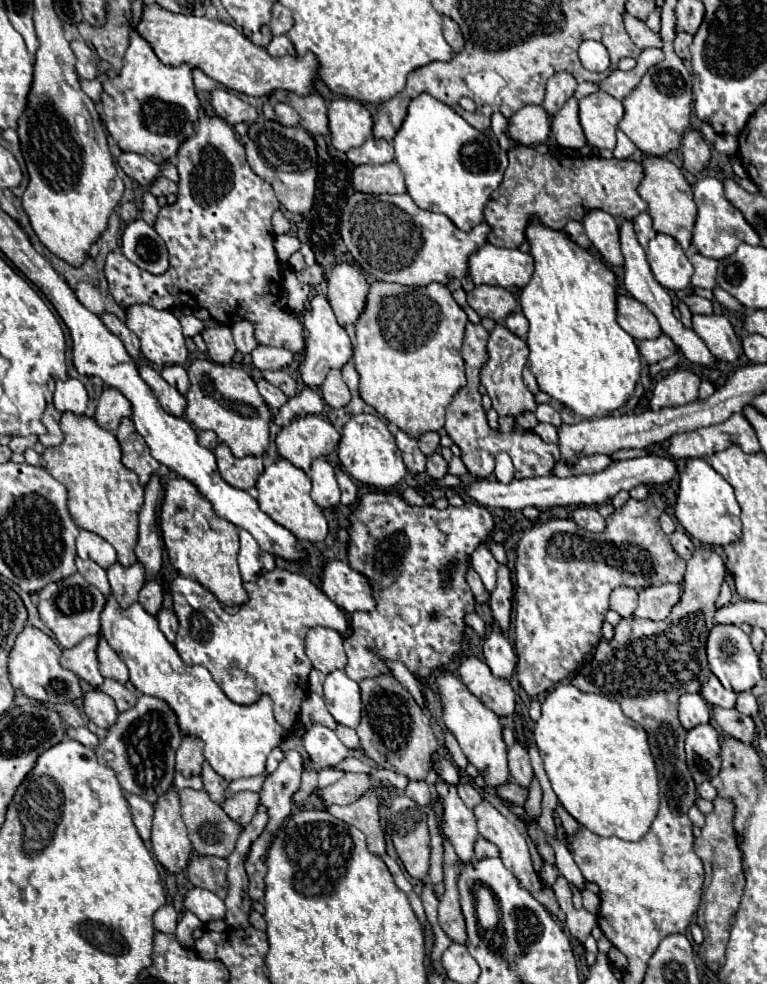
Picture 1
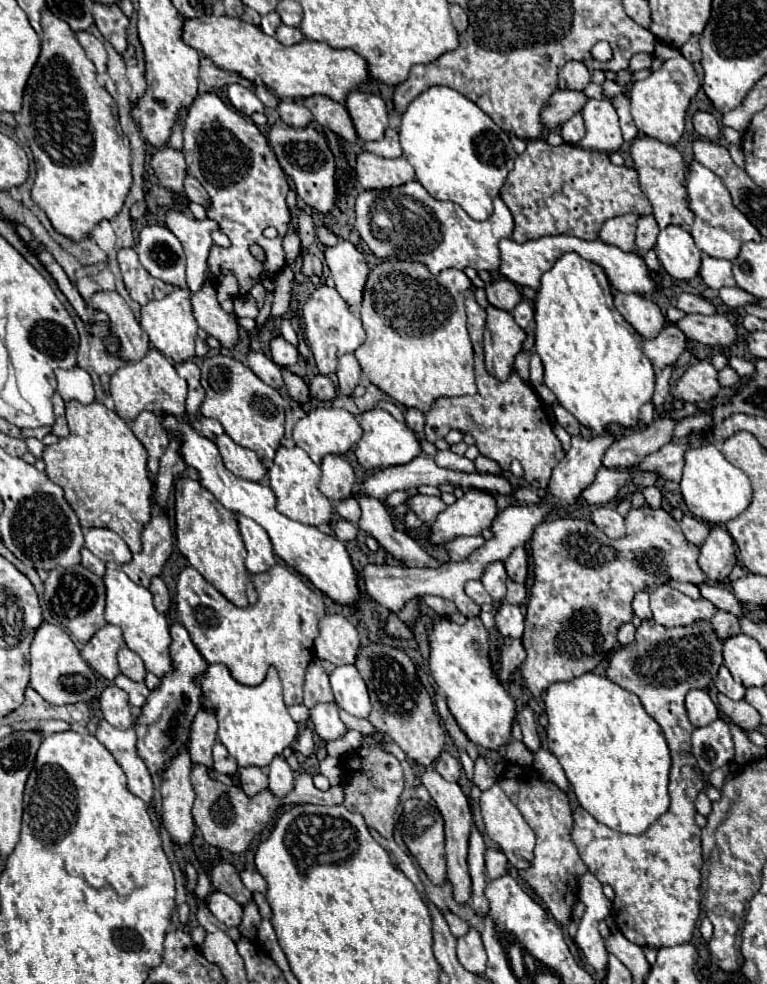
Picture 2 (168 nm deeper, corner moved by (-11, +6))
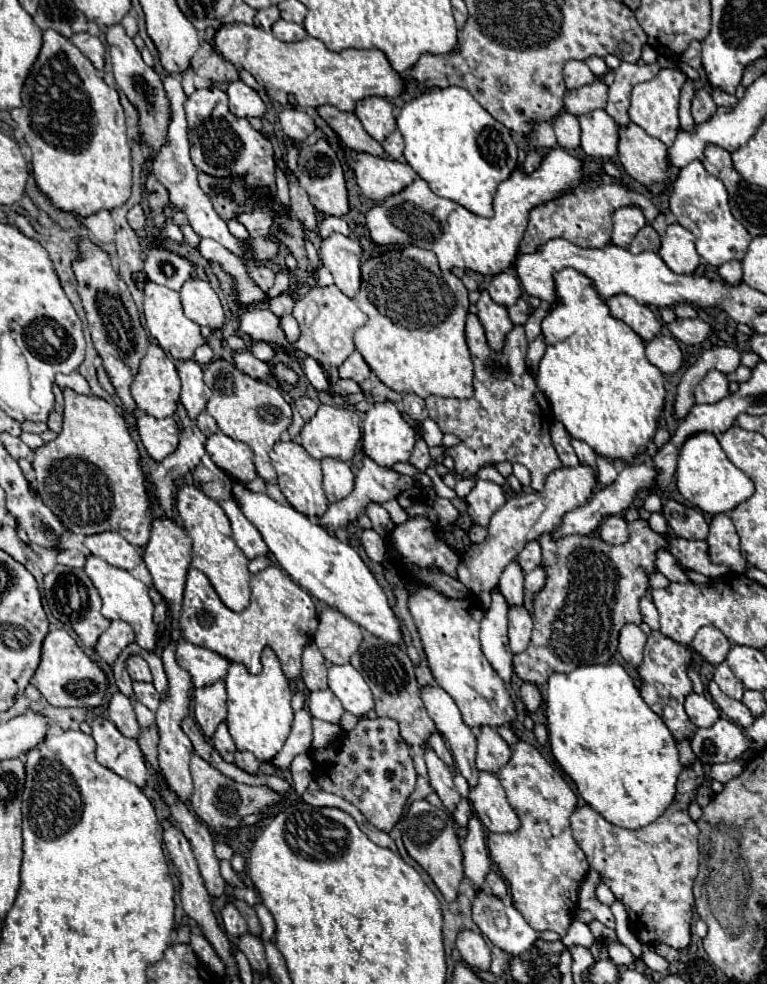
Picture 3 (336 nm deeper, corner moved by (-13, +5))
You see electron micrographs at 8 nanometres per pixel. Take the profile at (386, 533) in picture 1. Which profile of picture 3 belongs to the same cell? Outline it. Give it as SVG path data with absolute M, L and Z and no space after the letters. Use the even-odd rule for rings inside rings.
M477 481L473 491L467 495L467 513L475 525L489 525L491 515L505 503L503 489L493 481Z

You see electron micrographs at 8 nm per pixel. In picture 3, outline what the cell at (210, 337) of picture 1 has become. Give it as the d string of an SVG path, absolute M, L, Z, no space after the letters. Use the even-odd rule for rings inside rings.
M199 277L189 279L185 287L179 291L181 305L185 315L199 323L209 325L213 329L221 329L225 323L225 309L217 297L217 293L211 289L211 285Z

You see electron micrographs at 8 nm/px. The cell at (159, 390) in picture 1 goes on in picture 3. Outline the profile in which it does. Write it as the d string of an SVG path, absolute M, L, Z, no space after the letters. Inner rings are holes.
M151 343L131 385L137 409L157 419L171 417L177 409L179 391L181 381L173 359L159 345Z

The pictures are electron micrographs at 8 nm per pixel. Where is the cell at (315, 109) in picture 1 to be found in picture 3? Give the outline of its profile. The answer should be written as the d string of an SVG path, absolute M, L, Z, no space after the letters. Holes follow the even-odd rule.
M323 105L317 109L317 113L327 121L327 125L341 137L341 141L355 149L355 151L365 151L365 153L371 153L371 155L377 155L381 159L387 159L389 155L385 155L383 147L363 129L361 121L357 119L355 113L343 113L343 111L337 111L335 107L331 105Z

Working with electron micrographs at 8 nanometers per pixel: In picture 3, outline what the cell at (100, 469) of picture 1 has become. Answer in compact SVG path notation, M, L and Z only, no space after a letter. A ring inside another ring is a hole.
M63 391L63 431L33 451L35 491L61 519L63 527L77 535L105 531L121 533L133 547L143 547L151 535L149 497L139 469L139 449L123 415L101 397Z

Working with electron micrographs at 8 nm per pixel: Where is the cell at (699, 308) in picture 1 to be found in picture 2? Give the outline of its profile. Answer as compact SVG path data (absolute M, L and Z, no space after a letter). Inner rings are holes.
M681 294L677 308L681 308L687 314L715 314L717 312L715 306L707 298L701 298L695 294Z

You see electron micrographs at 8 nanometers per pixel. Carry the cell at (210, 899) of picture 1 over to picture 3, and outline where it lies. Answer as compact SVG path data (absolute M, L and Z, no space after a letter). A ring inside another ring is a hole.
M225 905L223 913L221 913L221 919L223 919L223 927L225 927L225 933L231 935L233 939L239 939L241 935L247 933L247 923L245 919L241 917L241 913L235 909L235 905Z

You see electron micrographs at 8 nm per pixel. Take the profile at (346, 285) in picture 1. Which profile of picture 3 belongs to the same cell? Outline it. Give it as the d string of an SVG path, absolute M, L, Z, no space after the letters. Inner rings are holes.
M333 233L323 239L319 247L319 259L335 279L335 285L347 295L355 297L361 285L361 245L341 233Z

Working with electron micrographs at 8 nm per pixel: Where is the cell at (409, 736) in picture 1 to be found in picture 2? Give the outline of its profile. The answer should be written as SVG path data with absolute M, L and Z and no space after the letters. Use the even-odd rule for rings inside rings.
M371 642L359 650L355 666L369 688L373 706L369 722L375 726L375 730L385 738L397 742L411 764L423 768L433 766L433 762L443 752L445 730L441 726L439 714L435 712L433 698L417 678L415 664L411 662L411 658L399 648L387 646L383 642Z

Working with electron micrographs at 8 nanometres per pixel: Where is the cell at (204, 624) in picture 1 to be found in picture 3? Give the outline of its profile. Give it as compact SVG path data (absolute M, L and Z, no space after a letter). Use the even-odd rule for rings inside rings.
M273 565L251 575L251 603L241 613L229 611L219 601L219 595L211 587L209 579L201 571L191 567L187 573L187 587L181 613L183 637L189 643L211 649L227 657L229 661L243 663L251 673L261 671L261 651L265 647L271 647L277 653L283 673L289 679L299 677L303 647L311 643L313 633L319 625L311 595L303 587L299 587L283 569Z

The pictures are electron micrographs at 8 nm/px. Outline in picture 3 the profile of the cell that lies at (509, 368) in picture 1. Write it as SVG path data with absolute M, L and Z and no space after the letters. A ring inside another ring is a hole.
M483 289L481 291L481 297L477 301L477 317L487 333L487 341L489 341L489 347L495 349L495 351L501 351L503 349L503 339L505 335L513 329L513 323L509 319L509 313L503 305L495 303L489 293Z

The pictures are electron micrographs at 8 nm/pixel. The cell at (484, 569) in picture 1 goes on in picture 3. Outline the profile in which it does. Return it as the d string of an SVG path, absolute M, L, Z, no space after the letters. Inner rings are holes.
M493 591L491 595L493 603L481 621L481 651L505 685L509 685L513 677L513 653L507 639L507 603L499 591Z

